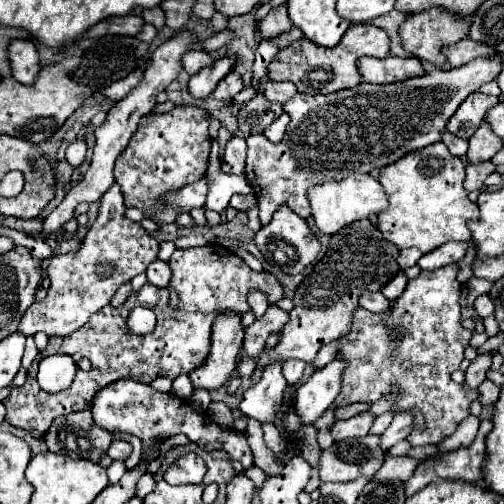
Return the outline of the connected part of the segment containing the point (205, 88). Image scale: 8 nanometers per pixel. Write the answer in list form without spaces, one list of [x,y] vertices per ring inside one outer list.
[[[232,58],[216,60],[214,66],[204,68],[202,72],[198,72],[198,74],[194,74],[194,76],[190,78],[190,82],[188,82],[188,92],[190,92],[196,100],[208,98],[208,96],[214,92],[216,84],[230,72],[232,64],[234,64]]]

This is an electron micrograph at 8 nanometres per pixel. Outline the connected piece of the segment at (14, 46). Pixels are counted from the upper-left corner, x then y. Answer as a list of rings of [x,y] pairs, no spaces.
[[[12,40],[10,42],[10,64],[12,64],[12,74],[20,84],[34,84],[38,78],[38,72],[42,70],[40,66],[40,54],[34,46],[34,42],[28,40]]]

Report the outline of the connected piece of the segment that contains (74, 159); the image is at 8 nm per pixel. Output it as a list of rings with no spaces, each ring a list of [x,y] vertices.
[[[76,140],[76,142],[70,144],[68,150],[66,150],[66,160],[68,160],[68,164],[74,166],[74,168],[84,162],[84,156],[86,156],[86,142]]]

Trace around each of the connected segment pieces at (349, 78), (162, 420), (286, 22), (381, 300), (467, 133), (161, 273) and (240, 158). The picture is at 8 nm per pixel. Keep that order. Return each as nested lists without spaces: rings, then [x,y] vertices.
[[[352,24],[346,30],[346,36],[338,42],[334,48],[322,48],[306,38],[290,44],[288,48],[280,50],[270,64],[270,80],[288,80],[294,82],[298,92],[304,94],[330,94],[338,92],[344,88],[354,88],[360,84],[360,72],[356,66],[356,60],[362,56],[376,56],[376,58],[386,58],[390,54],[390,38],[386,32],[378,26],[372,24]]]
[[[118,380],[108,384],[106,388],[98,390],[92,402],[92,416],[94,424],[106,428],[108,432],[128,432],[138,436],[144,444],[150,444],[154,438],[166,438],[176,434],[196,436],[202,428],[202,416],[192,412],[188,402],[170,394],[170,392],[156,392],[152,386],[146,386],[136,380]]]
[[[286,6],[272,8],[272,10],[268,12],[268,16],[260,20],[260,34],[262,34],[264,40],[278,38],[280,34],[288,32],[290,28],[292,28],[292,22],[290,22],[290,18],[288,18]]]
[[[364,292],[360,296],[360,306],[370,312],[386,312],[390,306],[390,300],[382,292]]]
[[[480,92],[470,94],[454,112],[454,116],[450,118],[450,124],[446,124],[446,130],[460,136],[460,138],[470,138],[472,132],[480,126],[482,118],[486,116],[486,112],[490,108],[494,108],[500,100],[496,96],[486,96]]]
[[[154,260],[154,262],[148,266],[146,276],[148,276],[148,282],[150,282],[150,284],[154,284],[154,286],[158,286],[158,288],[164,288],[164,286],[170,282],[172,272],[170,272],[168,262]]]
[[[242,136],[232,138],[226,144],[224,150],[224,162],[228,162],[232,166],[234,174],[244,174],[244,164],[246,164],[246,140]]]

